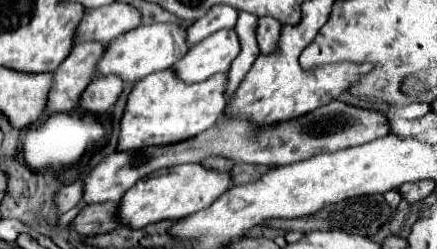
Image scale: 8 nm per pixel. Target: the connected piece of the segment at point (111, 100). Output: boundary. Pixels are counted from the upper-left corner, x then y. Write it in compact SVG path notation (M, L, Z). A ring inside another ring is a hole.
M115 75L93 79L87 85L87 89L83 91L79 107L81 107L83 113L103 115L115 105L115 101L119 99L121 91L123 91L123 81L117 79Z

